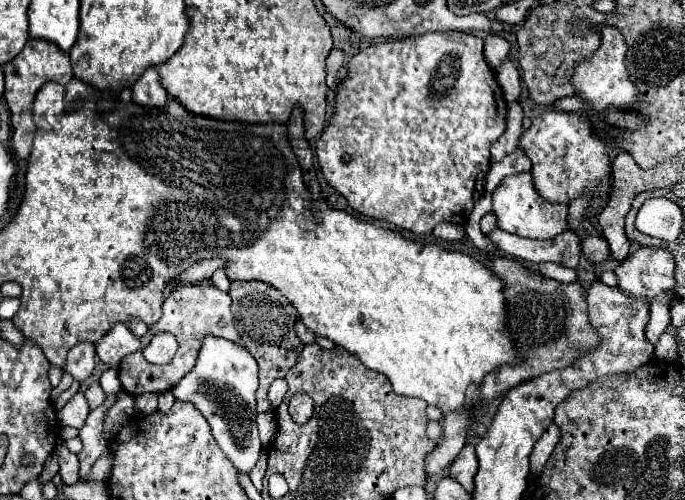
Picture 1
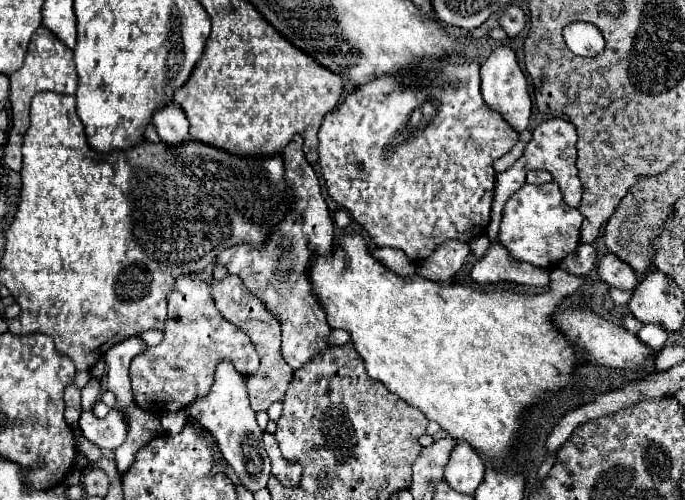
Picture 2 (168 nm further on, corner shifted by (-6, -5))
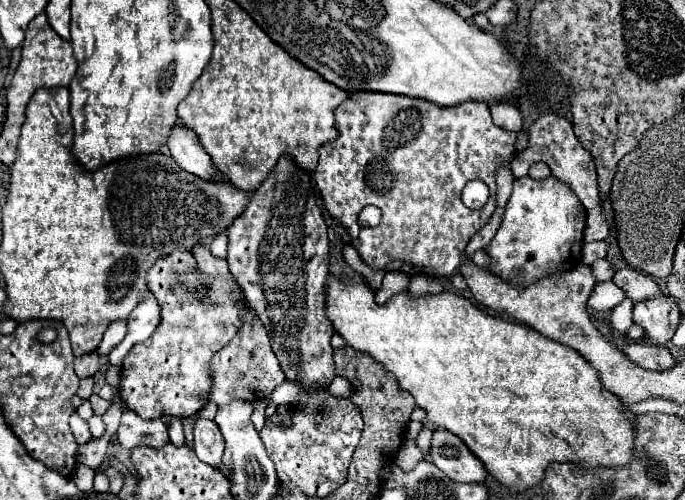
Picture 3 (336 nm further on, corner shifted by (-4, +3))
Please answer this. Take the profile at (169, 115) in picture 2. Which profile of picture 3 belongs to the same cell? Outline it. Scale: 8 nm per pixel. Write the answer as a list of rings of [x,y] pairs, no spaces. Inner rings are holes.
[[[175,125],[169,133],[167,147],[171,151],[171,157],[181,165],[181,169],[199,175],[201,179],[215,179],[215,175],[221,175],[217,167],[213,165],[211,157],[201,147],[197,135],[189,131],[185,125]]]

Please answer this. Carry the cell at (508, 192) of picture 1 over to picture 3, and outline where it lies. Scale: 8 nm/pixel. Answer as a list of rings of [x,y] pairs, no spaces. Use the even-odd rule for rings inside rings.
[[[553,175],[535,181],[515,179],[513,193],[505,205],[501,227],[485,251],[495,259],[495,275],[513,285],[531,285],[551,273],[573,269],[581,263],[583,229],[587,211],[577,195]]]

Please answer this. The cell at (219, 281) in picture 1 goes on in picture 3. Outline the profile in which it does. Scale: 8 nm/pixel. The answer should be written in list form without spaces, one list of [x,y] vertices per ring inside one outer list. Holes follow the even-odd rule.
[[[219,233],[213,243],[211,243],[211,253],[219,259],[225,259],[227,257],[227,235],[225,233]]]

